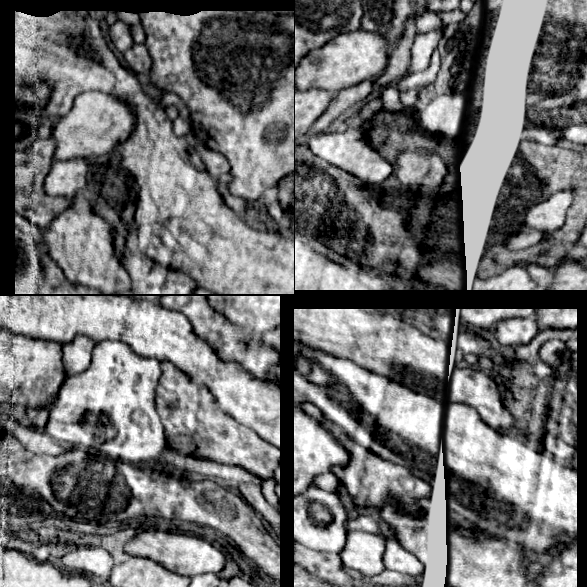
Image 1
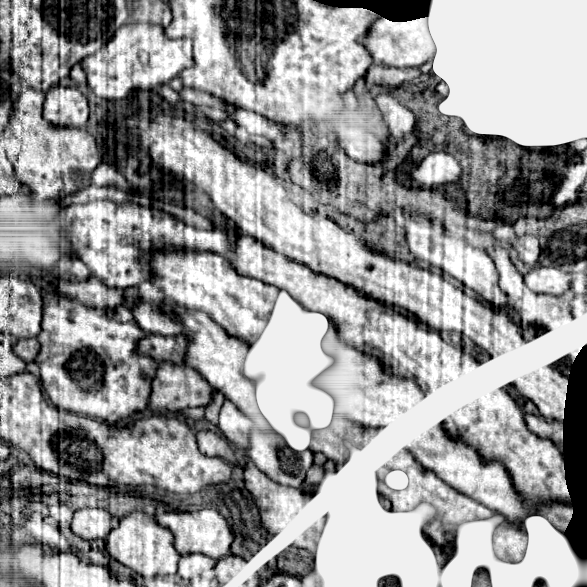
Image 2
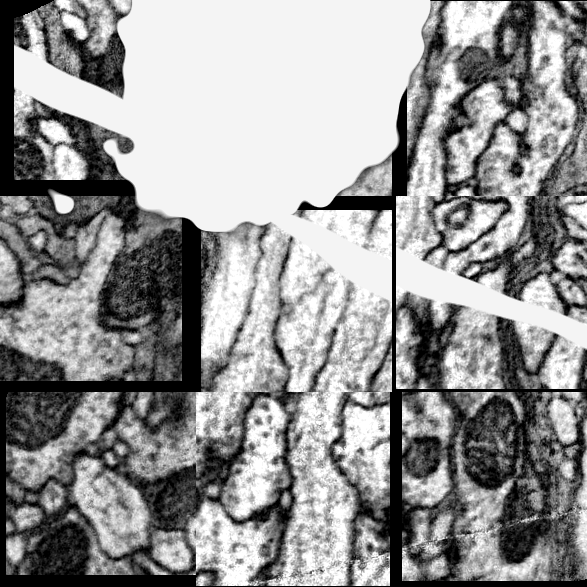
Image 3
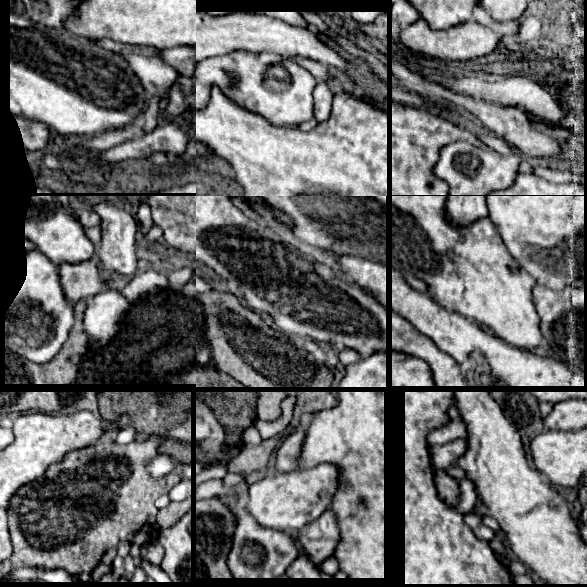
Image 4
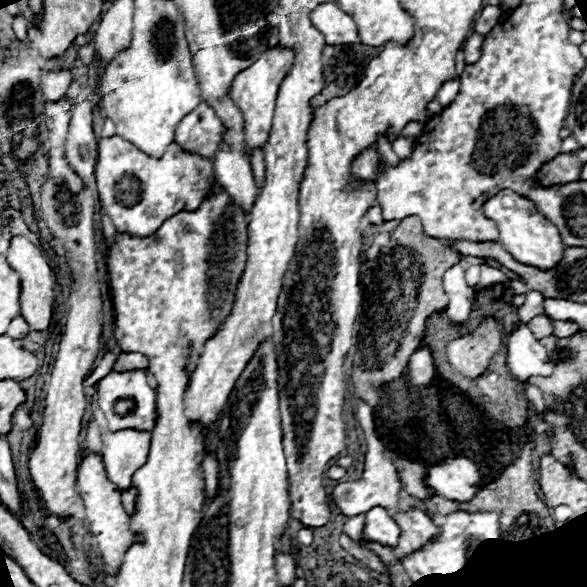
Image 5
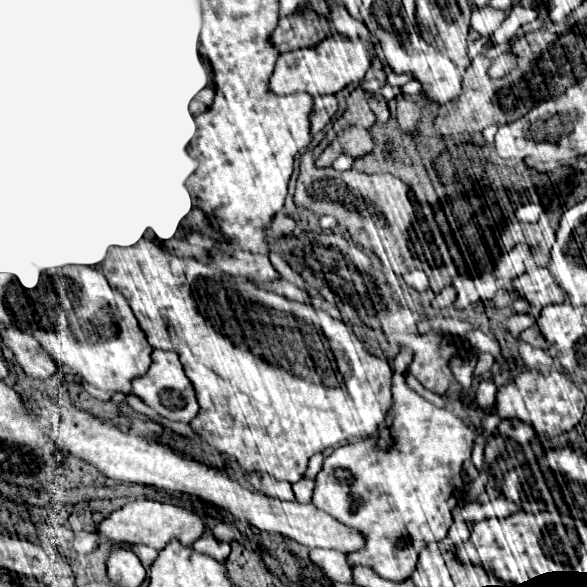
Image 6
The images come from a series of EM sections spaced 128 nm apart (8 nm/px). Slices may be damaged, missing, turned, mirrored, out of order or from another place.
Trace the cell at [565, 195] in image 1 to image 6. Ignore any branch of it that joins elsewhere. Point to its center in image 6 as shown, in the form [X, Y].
[516, 262]

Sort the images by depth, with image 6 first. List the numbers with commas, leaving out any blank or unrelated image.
6, 4, 5, 1, 3, 2

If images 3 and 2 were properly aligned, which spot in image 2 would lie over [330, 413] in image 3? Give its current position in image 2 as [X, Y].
[160, 325]

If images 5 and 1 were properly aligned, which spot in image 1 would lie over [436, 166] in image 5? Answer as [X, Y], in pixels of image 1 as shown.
[231, 146]

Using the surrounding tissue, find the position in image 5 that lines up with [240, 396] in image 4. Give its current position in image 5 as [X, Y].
[435, 306]

